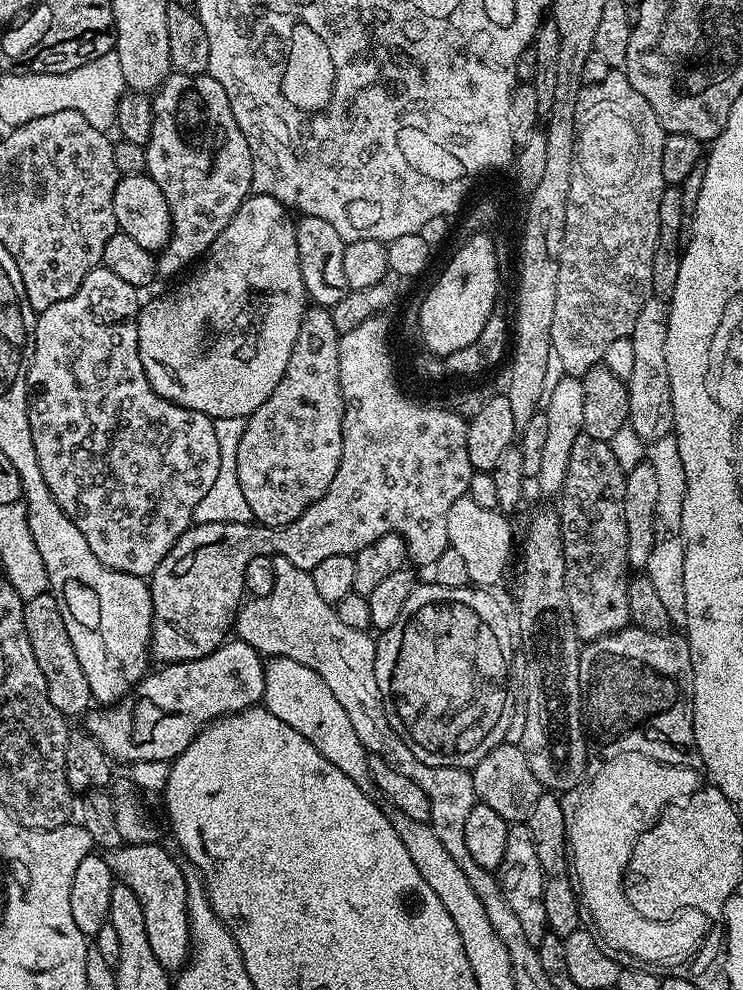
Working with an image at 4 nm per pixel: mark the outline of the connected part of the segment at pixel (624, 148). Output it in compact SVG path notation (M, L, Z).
M610 70L602 82L582 89L574 122L574 170L570 170L570 198L566 198L566 234L560 251L552 351L567 375L582 378L590 366L603 361L606 346L623 336L631 337L634 322L638 322L638 310L652 296L658 206L662 206L666 187L662 178L662 142L666 133L650 102L630 86L620 70Z

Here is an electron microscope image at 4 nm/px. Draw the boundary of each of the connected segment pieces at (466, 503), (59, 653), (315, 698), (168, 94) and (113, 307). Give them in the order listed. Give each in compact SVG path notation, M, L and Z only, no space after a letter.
M468 494L450 506L450 514L446 514L448 542L466 562L466 571L473 585L488 590L493 587L491 584L503 578L512 550L512 524L508 520L511 519L497 509L478 506Z
M45 594L24 601L24 621L30 650L34 650L42 678L46 678L46 694L50 702L54 702L54 710L61 712L65 718L83 717L94 704L90 682L86 682L86 674L78 663L78 654L74 654L74 642L70 642L70 634L66 634L66 622L62 622L62 610L55 596Z
M287 658L269 659L264 665L262 704L270 714L274 714L274 718L282 718L286 726L298 730L298 734L302 734L302 738L306 738L306 742L310 742L310 746L322 754L322 758L334 762L334 766L338 766L338 770L342 770L350 782L358 785L363 792L375 793L376 784L372 781L368 749L362 746L362 738L358 738L346 710L342 710L342 702L334 698L330 686L326 686L326 682L322 682L322 678L314 674L310 666L302 666L302 662Z
M172 72L164 79L164 83L156 89L152 96L152 129L144 153L146 154L146 174L151 180L158 182L158 190L162 190L162 194L166 194L166 202L170 206L170 218L172 219L172 233L166 242L166 246L156 256L156 270L161 277L176 276L187 264L189 266L195 265L203 257L209 246L214 242L214 238L218 238L218 234L222 234L222 230L226 230L226 226L230 222L230 218L234 218L238 206L242 206L244 199L252 192L250 146L246 142L246 134L242 134L242 130L234 118L234 110L230 110L230 98L226 98L226 90L222 90L221 84L213 76L207 74L191 76L181 72Z
M101 266L90 270L90 274L82 278L82 286L78 286L78 290L70 294L70 298L54 302L50 310L37 315L36 345L28 367L28 417L34 450L42 466L42 478L46 478L50 494L54 494L58 506L62 506L70 522L74 522L74 526L82 530L82 538L86 538L90 550L94 550L98 562L119 572L148 578L158 566L158 562L162 562L162 558L166 558L168 551L178 542L180 535L192 527L195 507L218 478L220 460L212 417L162 398L156 393L154 386L150 386L146 370L142 370L142 358L138 354L138 318L142 307L140 296L141 293L134 286L130 286L130 282L122 282L122 278L110 274L110 270Z

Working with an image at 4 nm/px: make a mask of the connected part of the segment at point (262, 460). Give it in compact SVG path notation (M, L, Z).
M309 307L305 311L304 321L298 330L298 342L294 342L290 362L286 362L286 374L282 374L282 382L278 382L278 386L274 386L274 394L270 394L270 398L266 398L266 402L262 402L262 406L258 406L258 410L254 410L252 415L247 417L245 433L242 434L242 440L238 445L237 478L238 482L241 483L242 493L246 496L246 503L252 511L252 520L257 524L263 524L265 528L282 528L285 524L294 522L314 502L318 502L318 498L322 498L326 494L330 482L334 482L334 474L338 470L342 458L342 442L344 441L342 438L342 418L344 417L345 403L340 389L340 379L338 378L338 342L340 341L340 334L341 332L334 326L334 318L327 307Z

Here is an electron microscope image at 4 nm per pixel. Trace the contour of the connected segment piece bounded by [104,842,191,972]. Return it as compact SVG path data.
M159 843L123 844L118 849L107 851L105 860L115 879L124 883L138 896L142 905L142 914L145 915L146 934L150 941L154 956L162 962L164 968L170 972L182 968L190 956L191 936L189 934L188 915L186 914L186 886L187 880L178 867L175 857L160 847Z

